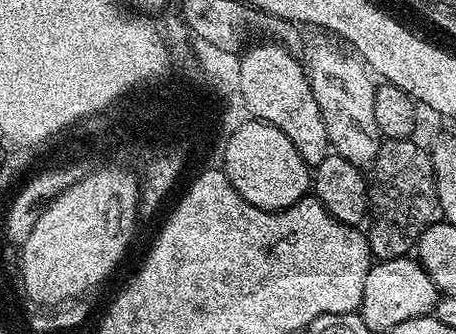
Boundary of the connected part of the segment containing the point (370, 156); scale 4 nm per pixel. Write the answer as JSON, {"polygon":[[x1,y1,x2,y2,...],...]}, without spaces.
{"polygon":[[314,42,306,50,304,69,316,96,320,116,324,116,324,128,328,128,333,153,366,168,373,163,384,141,376,128,376,115,372,109,376,82,371,71,357,57,342,50,337,50,330,42]]}

